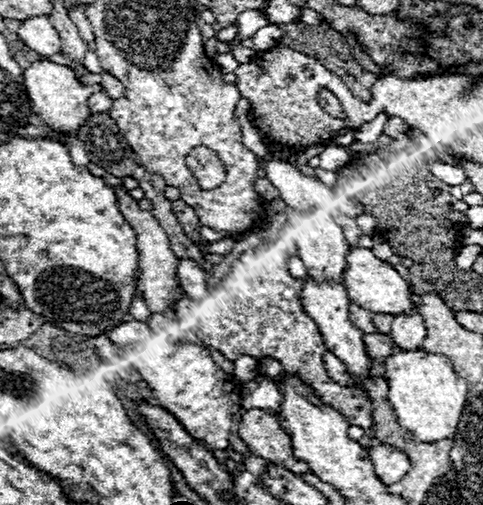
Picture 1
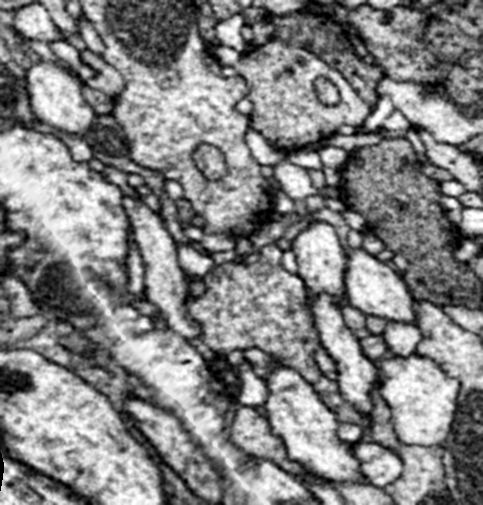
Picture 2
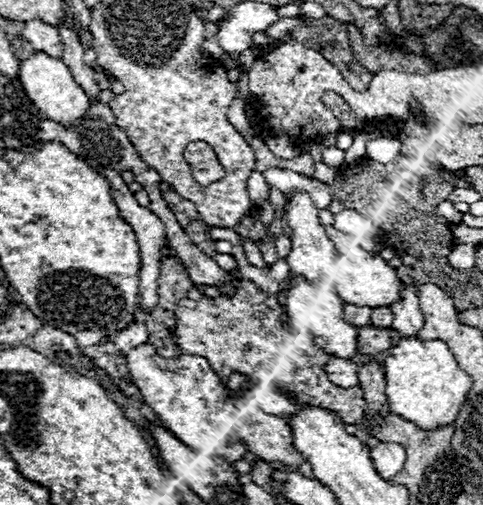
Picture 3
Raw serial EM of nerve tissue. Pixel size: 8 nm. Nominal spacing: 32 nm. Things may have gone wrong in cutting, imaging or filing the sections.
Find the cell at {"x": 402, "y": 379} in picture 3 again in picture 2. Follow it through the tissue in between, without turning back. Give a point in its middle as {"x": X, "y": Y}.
{"x": 422, "y": 399}

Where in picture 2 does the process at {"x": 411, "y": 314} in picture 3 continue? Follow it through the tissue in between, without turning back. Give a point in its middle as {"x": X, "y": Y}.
{"x": 401, "y": 338}

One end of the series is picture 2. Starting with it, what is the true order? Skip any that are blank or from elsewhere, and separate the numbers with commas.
2, 1, 3

